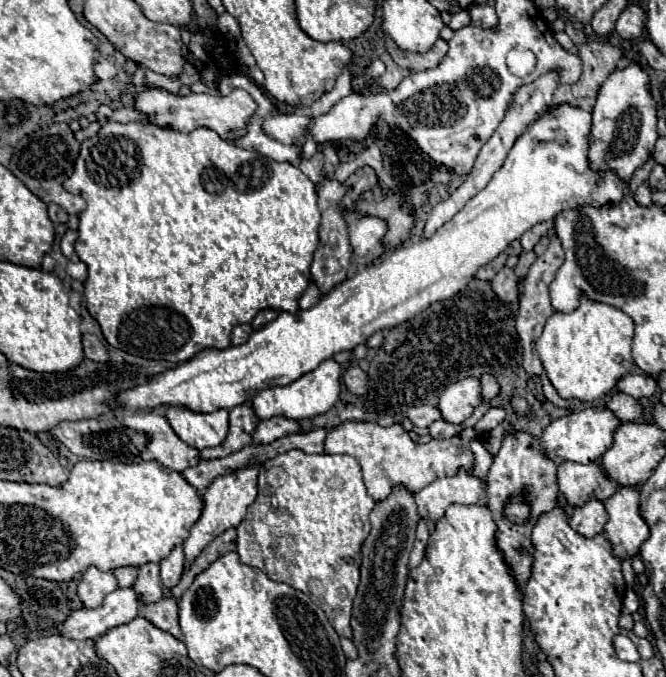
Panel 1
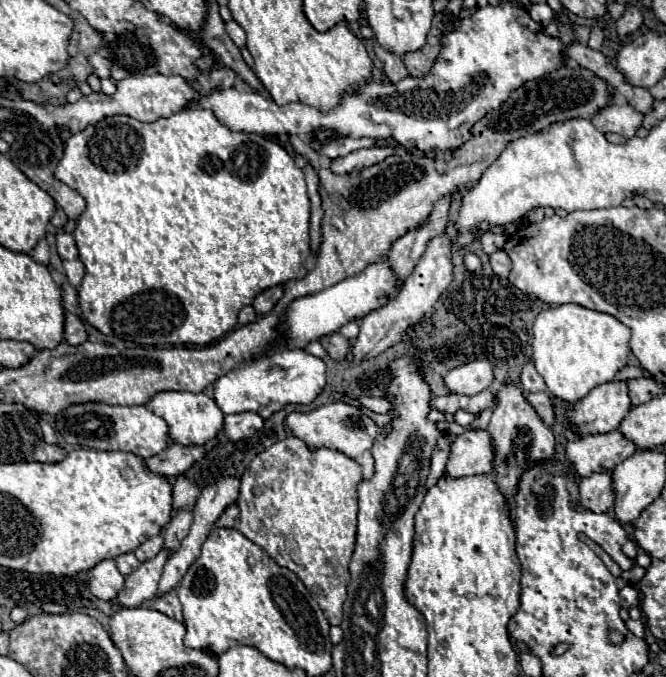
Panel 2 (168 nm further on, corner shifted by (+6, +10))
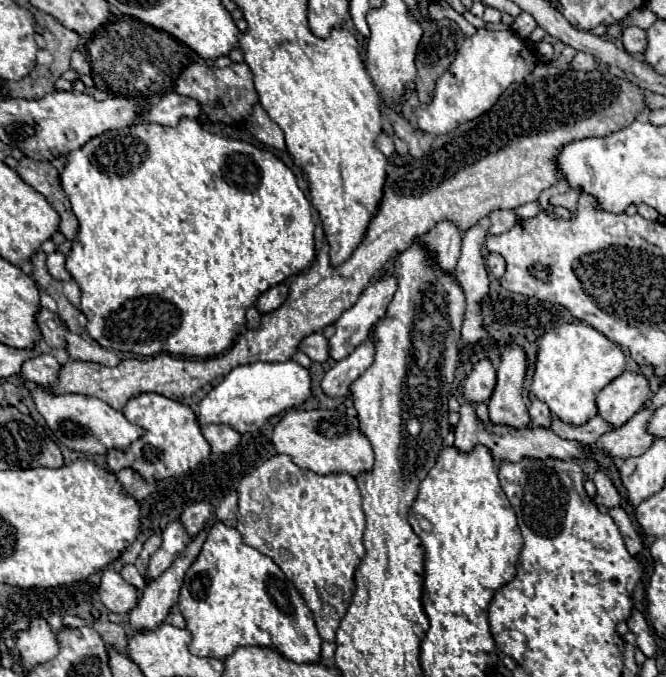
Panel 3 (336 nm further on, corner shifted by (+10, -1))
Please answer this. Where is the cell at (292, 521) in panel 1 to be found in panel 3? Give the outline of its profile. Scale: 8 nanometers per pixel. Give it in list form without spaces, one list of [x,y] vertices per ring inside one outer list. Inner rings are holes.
[[[274,456],[244,476],[238,486],[238,532],[244,542],[264,556],[270,556],[280,570],[294,582],[306,606],[312,610],[320,638],[334,642],[340,620],[344,618],[354,592],[354,572],[364,558],[364,512],[360,508],[360,490],[350,474],[320,476],[298,468],[288,456]]]

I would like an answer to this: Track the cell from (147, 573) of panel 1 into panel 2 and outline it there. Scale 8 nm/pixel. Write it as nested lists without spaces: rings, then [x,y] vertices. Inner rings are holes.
[[[156,535],[156,537],[150,537],[146,543],[142,543],[142,545],[140,545],[140,549],[146,553],[146,557],[148,557],[148,559],[152,559],[152,557],[156,557],[156,553],[160,553],[162,545],[164,545],[162,535]]]

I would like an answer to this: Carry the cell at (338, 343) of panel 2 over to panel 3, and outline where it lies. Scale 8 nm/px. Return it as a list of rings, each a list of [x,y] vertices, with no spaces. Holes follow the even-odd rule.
[[[320,332],[304,336],[298,350],[302,350],[314,362],[326,362],[328,360],[328,340]]]

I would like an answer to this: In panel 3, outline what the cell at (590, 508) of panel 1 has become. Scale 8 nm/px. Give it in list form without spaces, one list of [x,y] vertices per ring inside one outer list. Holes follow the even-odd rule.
[[[598,468],[592,480],[594,480],[596,490],[598,490],[598,494],[596,494],[596,498],[594,498],[594,502],[596,502],[598,506],[606,506],[606,508],[610,508],[610,506],[620,506],[622,498],[620,498],[620,494],[618,494],[614,482],[608,478],[606,470]]]

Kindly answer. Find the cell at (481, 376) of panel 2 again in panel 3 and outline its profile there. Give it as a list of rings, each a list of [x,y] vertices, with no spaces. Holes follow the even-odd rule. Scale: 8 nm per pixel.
[[[480,360],[472,366],[470,374],[464,380],[464,396],[470,402],[486,402],[490,400],[496,386],[496,370],[490,360]]]

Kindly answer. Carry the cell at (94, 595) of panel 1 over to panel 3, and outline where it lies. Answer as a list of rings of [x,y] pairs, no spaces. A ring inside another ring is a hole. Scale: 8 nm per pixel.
[[[112,568],[104,570],[98,592],[104,606],[116,614],[126,614],[138,604],[138,590]]]

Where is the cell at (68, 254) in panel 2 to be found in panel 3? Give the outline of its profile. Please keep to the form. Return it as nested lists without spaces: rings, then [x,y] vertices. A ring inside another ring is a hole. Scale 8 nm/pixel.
[[[60,252],[50,254],[48,260],[46,260],[46,264],[48,264],[48,272],[52,274],[52,278],[56,278],[56,280],[60,280],[60,282],[68,282],[68,280],[72,280],[72,276],[68,274],[68,270],[64,268],[64,260],[66,260],[66,256],[60,254]]]

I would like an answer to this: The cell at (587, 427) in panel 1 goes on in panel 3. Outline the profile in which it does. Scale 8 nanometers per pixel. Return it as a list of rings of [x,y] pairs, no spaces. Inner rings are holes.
[[[624,372],[612,380],[596,398],[598,412],[612,426],[628,422],[650,398],[650,384],[646,376],[638,372]]]

